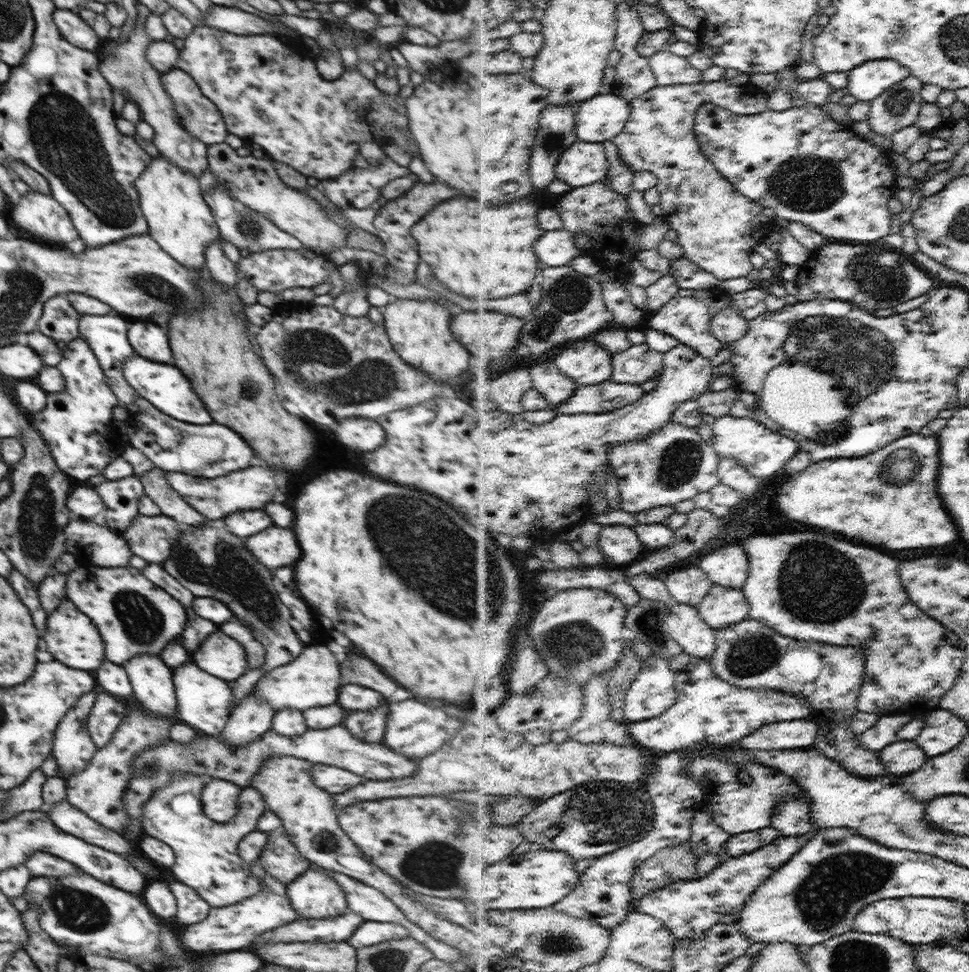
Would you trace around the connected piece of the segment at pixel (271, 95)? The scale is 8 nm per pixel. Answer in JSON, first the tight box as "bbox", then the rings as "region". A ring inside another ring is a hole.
{"bbox":[175,25,421,181],"region":[[[200,25],[192,29],[192,32],[184,39],[184,47],[179,50],[179,57],[175,66],[182,69],[183,72],[186,72],[186,74],[196,82],[196,85],[200,87],[201,93],[214,102],[218,110],[222,113],[227,131],[230,134],[240,137],[245,145],[262,148],[272,160],[288,164],[288,166],[292,166],[292,168],[295,168],[298,172],[301,172],[307,177],[312,176],[323,181],[327,178],[334,178],[342,175],[343,172],[354,167],[354,156],[359,152],[362,142],[376,142],[381,147],[387,144],[395,144],[403,148],[406,152],[409,152],[412,158],[421,158],[418,145],[415,143],[408,129],[409,122],[404,99],[400,99],[398,95],[387,95],[381,92],[375,84],[366,79],[357,68],[354,70],[344,70],[344,73],[336,80],[325,80],[318,74],[314,60],[304,60],[304,58],[296,56],[295,52],[291,52],[289,48],[284,48],[284,46],[280,44],[280,41],[281,40],[276,40],[276,35],[232,34],[227,30],[212,29],[210,26]]]}

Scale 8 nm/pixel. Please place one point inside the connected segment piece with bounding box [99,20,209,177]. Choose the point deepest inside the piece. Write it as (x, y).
(127, 70)

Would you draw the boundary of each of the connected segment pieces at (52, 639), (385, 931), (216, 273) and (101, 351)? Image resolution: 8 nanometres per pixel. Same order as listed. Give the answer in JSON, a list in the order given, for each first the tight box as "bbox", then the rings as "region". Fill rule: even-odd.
[{"bbox":[44,598,104,670],"region":[[[61,598],[61,603],[52,614],[48,616],[48,628],[44,634],[46,650],[62,664],[78,668],[78,670],[96,670],[104,660],[103,640],[96,630],[96,626],[74,606],[68,598]]]},{"bbox":[348,921,410,948],"region":[[[364,921],[352,934],[348,944],[354,948],[374,946],[386,942],[386,940],[404,940],[410,934],[404,927],[394,922]]]},{"bbox":[205,239,240,288],"region":[[[221,239],[211,244],[205,252],[206,273],[225,288],[232,288],[238,283],[240,275],[237,265],[231,262],[224,254]]]},{"bbox":[79,314,138,404],"region":[[[116,314],[114,316],[81,315],[79,322],[79,337],[88,343],[90,350],[96,355],[112,392],[119,400],[119,404],[132,404],[133,400],[138,397],[138,394],[123,377],[124,362],[136,355],[127,337],[129,325],[130,320],[126,322],[122,318],[116,318]]]}]

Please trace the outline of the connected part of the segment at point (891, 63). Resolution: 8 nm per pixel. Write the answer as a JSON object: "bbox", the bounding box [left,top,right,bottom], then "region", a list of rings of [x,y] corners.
{"bbox":[849,60,912,103],"region":[[[897,60],[870,61],[851,70],[849,88],[857,100],[872,103],[910,76],[912,71]]]}

